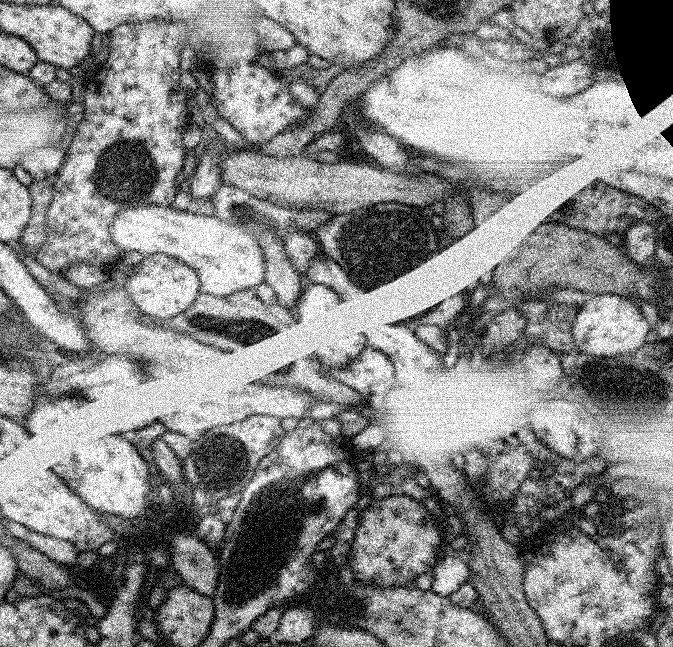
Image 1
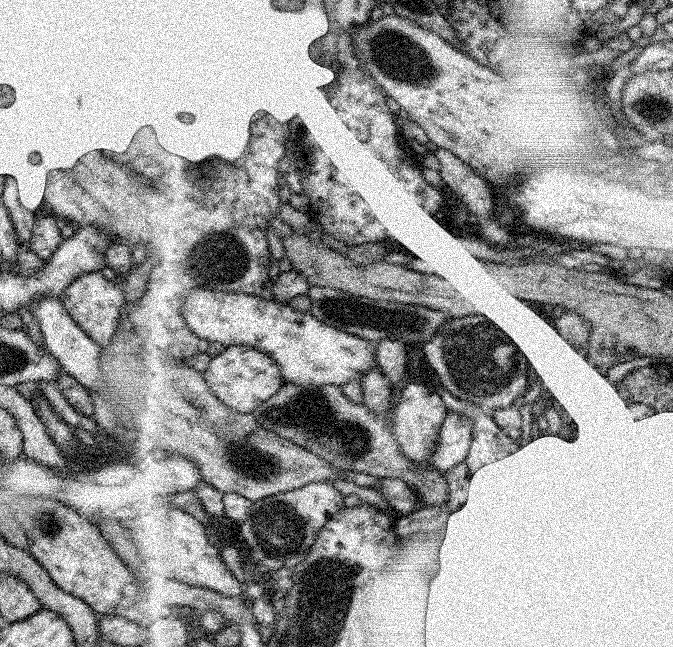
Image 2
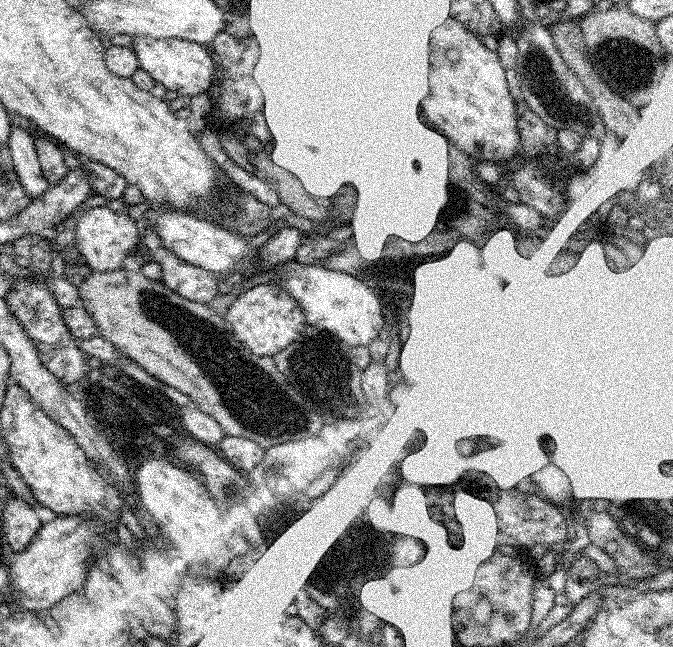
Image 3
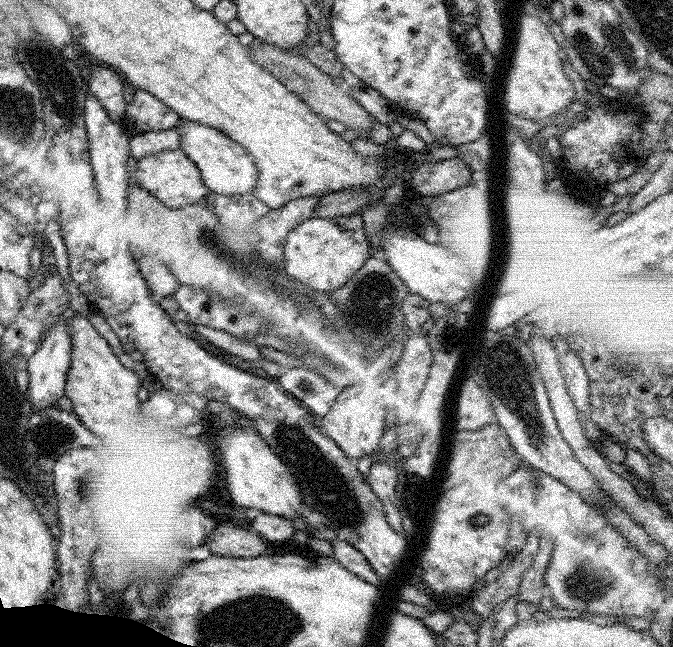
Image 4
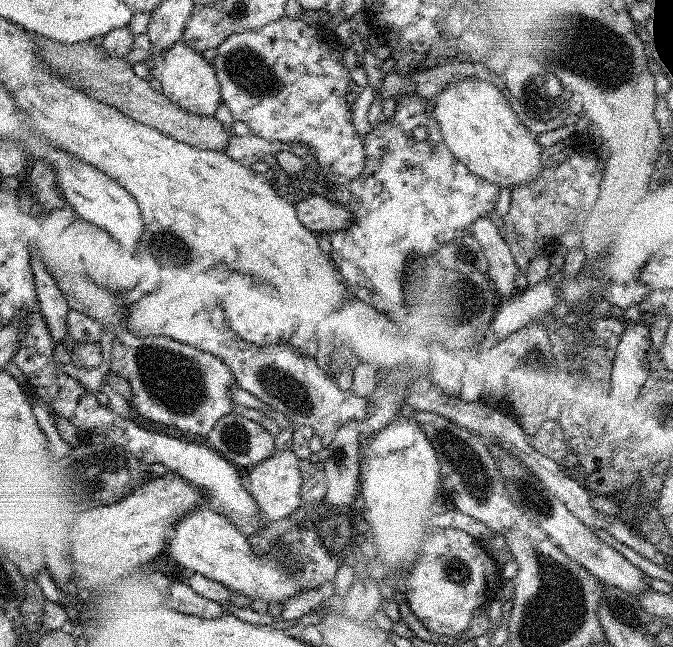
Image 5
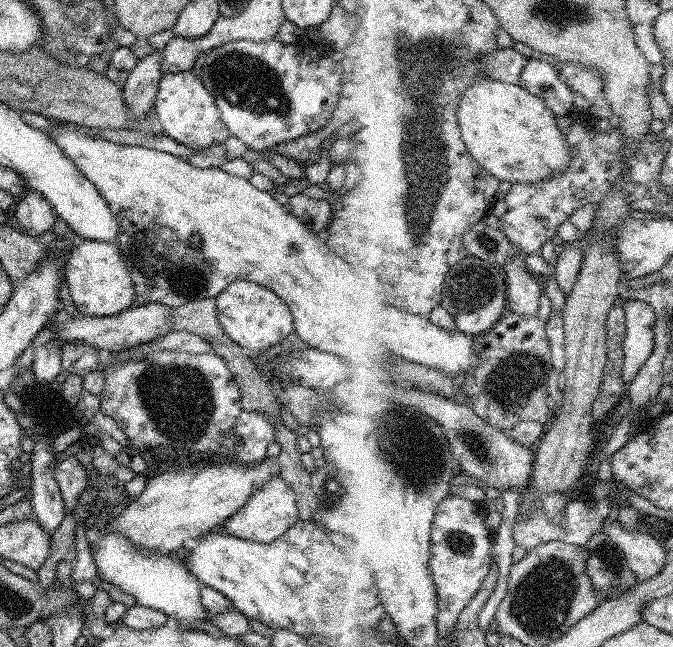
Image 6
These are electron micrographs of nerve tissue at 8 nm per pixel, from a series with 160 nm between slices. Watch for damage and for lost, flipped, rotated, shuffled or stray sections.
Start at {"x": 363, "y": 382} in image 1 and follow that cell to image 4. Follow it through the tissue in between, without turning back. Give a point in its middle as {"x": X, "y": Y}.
{"x": 669, "y": 236}

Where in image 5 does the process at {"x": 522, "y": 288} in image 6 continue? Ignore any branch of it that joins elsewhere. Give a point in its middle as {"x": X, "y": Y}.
{"x": 502, "y": 268}

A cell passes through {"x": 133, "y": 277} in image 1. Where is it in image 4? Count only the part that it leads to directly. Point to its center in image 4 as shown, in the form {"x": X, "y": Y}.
{"x": 323, "y": 253}

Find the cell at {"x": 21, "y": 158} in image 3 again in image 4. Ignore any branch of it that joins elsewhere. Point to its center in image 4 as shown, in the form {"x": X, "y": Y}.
{"x": 109, "y": 144}

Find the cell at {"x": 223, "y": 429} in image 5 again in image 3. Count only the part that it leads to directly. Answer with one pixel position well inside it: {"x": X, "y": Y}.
{"x": 243, "y": 453}

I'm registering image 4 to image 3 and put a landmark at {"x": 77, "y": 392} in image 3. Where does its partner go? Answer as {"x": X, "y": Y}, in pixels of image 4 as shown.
{"x": 151, "y": 342}

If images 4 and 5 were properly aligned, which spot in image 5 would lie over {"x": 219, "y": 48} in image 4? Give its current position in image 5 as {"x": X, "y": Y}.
{"x": 121, "y": 109}

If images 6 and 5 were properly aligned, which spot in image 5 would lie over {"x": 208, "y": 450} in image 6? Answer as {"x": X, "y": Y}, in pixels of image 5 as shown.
{"x": 214, "y": 441}

